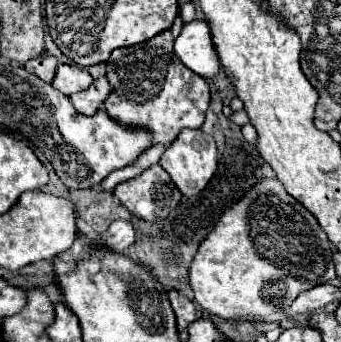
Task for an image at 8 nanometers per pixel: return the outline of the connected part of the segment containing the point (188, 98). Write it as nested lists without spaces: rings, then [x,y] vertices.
[[[176,17],[176,21],[172,23],[170,29],[158,33],[156,37],[136,45],[136,47],[124,47],[124,49],[114,49],[110,53],[110,59],[106,63],[106,79],[112,85],[112,93],[108,95],[108,99],[104,101],[104,109],[106,113],[120,125],[124,127],[142,127],[148,129],[152,133],[152,145],[170,145],[178,133],[184,127],[192,127],[192,129],[200,129],[204,123],[204,115],[206,109],[210,105],[210,89],[208,83],[202,77],[196,77],[190,69],[184,69],[184,65],[180,63],[180,59],[174,53],[174,41],[180,35],[180,29],[184,27],[182,17]]]

